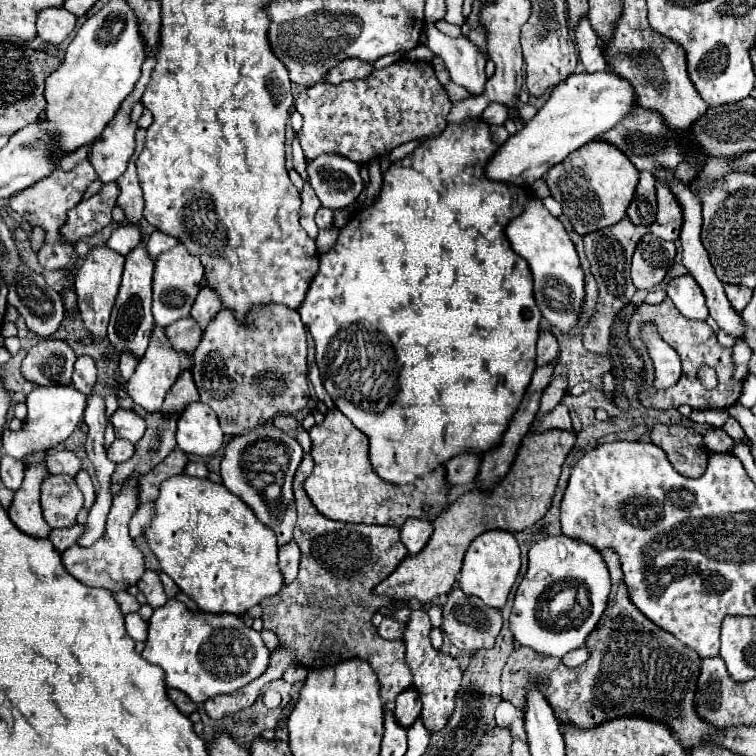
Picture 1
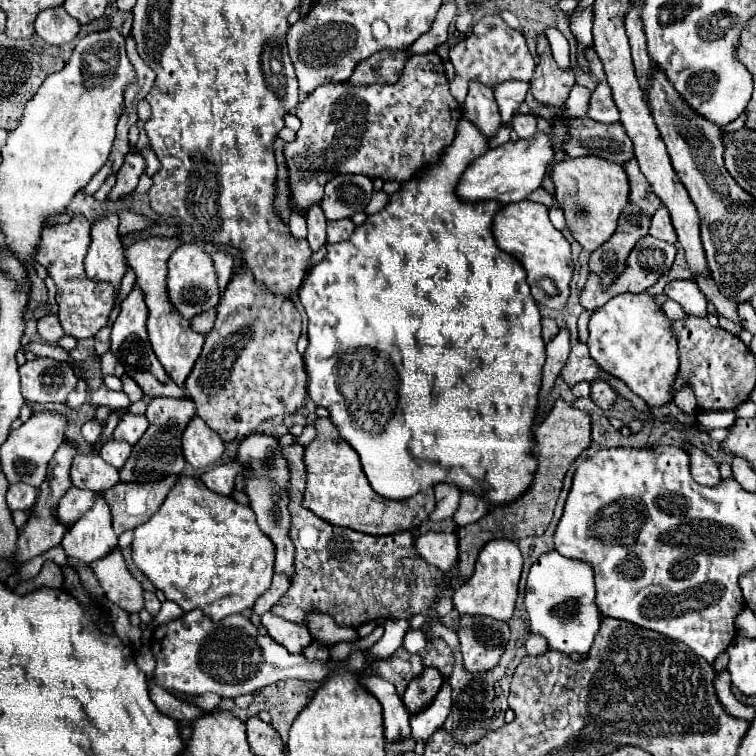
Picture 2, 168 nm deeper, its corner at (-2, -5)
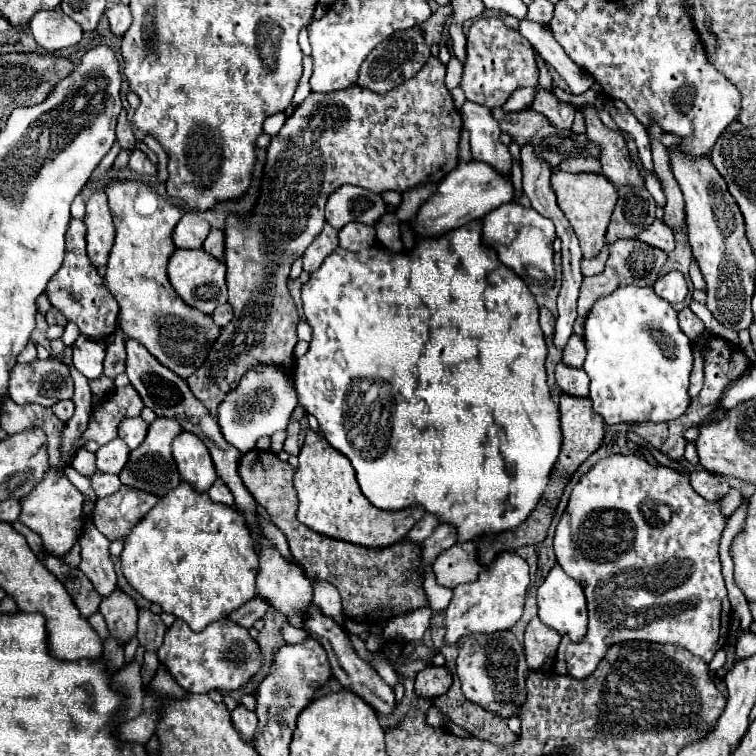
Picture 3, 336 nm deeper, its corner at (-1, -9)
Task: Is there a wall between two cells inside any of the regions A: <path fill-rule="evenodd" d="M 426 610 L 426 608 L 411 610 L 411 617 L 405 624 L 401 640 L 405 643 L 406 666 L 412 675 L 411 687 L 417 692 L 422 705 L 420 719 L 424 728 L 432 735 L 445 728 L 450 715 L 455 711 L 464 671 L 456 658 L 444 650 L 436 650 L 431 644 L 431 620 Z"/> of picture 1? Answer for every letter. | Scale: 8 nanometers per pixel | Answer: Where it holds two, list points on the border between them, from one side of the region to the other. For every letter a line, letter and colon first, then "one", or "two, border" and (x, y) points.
A: one

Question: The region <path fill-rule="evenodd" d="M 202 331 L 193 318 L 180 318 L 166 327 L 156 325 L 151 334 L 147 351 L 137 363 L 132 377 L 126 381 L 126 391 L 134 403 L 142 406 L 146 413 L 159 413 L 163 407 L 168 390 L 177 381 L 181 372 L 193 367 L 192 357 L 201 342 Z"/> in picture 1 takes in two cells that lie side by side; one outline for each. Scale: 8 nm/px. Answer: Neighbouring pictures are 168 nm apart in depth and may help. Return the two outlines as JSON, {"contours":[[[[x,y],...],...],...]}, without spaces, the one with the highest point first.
{"contours":[[[[190,316],[180,318],[180,320],[164,327],[164,329],[172,350],[193,357],[202,337],[202,331],[193,318],[190,318]]],[[[156,325],[151,334],[147,351],[144,353],[143,358],[140,358],[139,363],[137,363],[132,377],[126,381],[126,391],[131,399],[134,400],[134,403],[142,406],[146,413],[159,413],[163,407],[168,390],[177,381],[177,377],[181,375],[181,372],[190,367],[193,367],[192,357],[172,350],[165,336],[164,327]]]]}

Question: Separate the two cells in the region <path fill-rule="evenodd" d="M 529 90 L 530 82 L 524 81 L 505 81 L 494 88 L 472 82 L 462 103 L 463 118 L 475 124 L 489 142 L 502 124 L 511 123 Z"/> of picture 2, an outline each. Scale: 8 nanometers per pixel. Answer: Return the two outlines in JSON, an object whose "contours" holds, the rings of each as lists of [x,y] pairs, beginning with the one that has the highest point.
{"contours":[[[[505,81],[494,87],[494,96],[497,100],[502,124],[511,123],[529,90],[530,82],[524,81]]],[[[472,82],[462,103],[463,118],[479,128],[487,142],[493,139],[502,126],[501,114],[494,96],[494,88]]]]}

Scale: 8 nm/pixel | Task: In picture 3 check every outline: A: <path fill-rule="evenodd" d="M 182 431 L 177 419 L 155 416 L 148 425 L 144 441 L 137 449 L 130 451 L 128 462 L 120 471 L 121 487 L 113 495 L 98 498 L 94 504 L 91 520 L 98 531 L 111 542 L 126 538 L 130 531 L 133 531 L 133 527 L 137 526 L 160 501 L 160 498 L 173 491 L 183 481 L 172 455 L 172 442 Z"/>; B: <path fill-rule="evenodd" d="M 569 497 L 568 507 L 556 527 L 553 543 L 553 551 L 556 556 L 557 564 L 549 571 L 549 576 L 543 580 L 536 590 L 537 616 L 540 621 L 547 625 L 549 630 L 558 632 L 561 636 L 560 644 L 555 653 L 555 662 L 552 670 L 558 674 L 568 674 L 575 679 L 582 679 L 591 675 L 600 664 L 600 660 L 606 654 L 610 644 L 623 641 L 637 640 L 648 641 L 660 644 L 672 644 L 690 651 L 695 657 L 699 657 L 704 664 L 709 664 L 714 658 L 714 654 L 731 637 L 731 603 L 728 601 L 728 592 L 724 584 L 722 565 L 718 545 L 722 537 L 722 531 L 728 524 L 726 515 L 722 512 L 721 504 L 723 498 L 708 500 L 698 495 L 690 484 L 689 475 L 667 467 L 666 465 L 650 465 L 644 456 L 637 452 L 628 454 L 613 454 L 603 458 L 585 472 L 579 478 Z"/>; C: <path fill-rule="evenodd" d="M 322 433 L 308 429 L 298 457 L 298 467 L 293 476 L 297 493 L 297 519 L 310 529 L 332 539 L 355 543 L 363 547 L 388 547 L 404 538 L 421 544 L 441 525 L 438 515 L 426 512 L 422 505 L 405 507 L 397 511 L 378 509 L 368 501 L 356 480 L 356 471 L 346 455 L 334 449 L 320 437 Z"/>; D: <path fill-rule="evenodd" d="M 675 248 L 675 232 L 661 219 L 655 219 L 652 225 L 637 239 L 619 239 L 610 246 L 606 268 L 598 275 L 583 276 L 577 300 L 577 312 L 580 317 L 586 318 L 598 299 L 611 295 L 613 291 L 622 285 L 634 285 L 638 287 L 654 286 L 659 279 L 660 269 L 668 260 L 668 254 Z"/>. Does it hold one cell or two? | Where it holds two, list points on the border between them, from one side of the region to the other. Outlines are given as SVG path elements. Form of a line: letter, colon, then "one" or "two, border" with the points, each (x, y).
A: two, border (121, 484), (152, 492), (161, 497)
B: two, border (558, 563), (581, 584), (588, 613), (585, 636), (580, 641), (561, 638)
C: two, border (426, 512), (411, 527), (408, 536)
D: two, border (637, 238), (657, 246), (667, 254)

